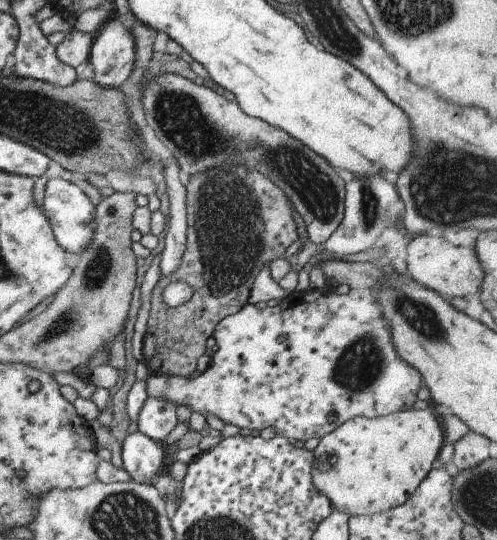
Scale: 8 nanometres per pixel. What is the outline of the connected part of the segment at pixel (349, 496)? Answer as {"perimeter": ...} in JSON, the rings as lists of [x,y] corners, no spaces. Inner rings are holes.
{"perimeter":[[[411,408],[376,418],[354,417],[319,440],[313,451],[313,485],[331,501],[333,510],[347,513],[349,517],[375,515],[407,503],[433,469],[433,463],[438,462],[439,453],[447,442],[441,421],[431,411]]]}

